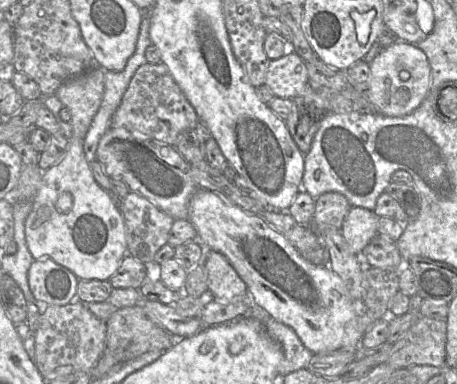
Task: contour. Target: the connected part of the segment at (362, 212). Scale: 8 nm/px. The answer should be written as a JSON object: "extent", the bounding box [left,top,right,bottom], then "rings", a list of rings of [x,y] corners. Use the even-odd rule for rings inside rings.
{"extent":[341,207,379,253],"rings":[[[350,207],[341,227],[342,236],[355,253],[359,253],[377,235],[379,217],[363,207]]]}

